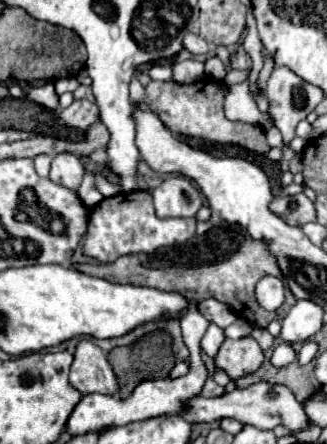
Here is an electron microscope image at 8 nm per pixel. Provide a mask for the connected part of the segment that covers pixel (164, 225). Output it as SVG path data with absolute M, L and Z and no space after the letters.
M135 190L135 192L121 192L117 196L101 200L89 218L89 228L83 242L83 254L95 258L101 264L117 260L123 254L137 254L137 252L155 252L163 246L183 244L195 236L195 218L157 218L151 192Z

